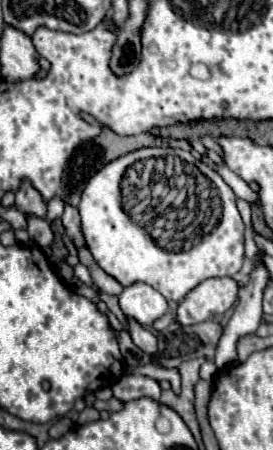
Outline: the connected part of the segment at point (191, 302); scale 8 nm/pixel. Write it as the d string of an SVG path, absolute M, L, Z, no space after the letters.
M215 277L197 285L187 293L177 307L177 321L181 325L195 325L207 319L221 317L239 299L239 285L231 277Z

